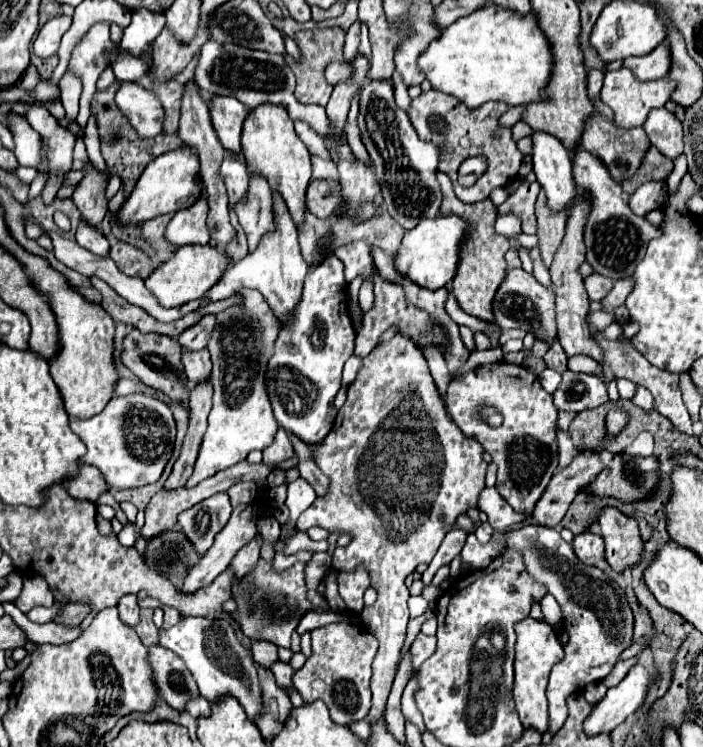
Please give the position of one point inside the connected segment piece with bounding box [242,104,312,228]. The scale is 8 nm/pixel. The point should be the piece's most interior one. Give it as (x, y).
(270, 144)

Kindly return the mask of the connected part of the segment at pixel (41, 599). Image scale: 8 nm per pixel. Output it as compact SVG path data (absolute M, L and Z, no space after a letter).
M42 576L24 578L24 586L20 596L14 600L16 608L22 612L32 610L34 606L50 607L55 603L54 595L48 588L48 582Z

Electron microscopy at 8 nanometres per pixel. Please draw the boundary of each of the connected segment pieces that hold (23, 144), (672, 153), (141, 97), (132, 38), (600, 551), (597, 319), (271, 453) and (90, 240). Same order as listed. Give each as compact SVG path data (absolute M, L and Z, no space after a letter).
M6 114L6 118L8 118L10 132L14 136L14 144L16 144L14 154L18 158L18 164L36 168L40 162L40 146L42 146L40 134L30 128L30 124L26 122L24 116Z
M664 108L652 110L644 124L644 130L646 130L652 146L658 148L658 152L666 154L666 158L674 160L682 154L682 148L684 148L682 124L672 112L668 112Z
M122 82L116 92L116 104L140 136L150 138L162 132L164 108L152 90L146 90L136 82Z
M146 8L136 10L132 14L132 22L128 28L124 28L124 38L120 42L122 50L130 52L136 58L142 58L146 52L150 52L156 36L164 28L166 18L164 14L150 12Z
M584 532L574 538L572 548L580 562L586 566L596 566L600 570L608 570L608 562L604 556L604 540L594 532Z
M604 310L588 314L588 324L594 324L598 330L604 330L604 328L610 326L614 320L616 320L616 316L614 316L612 312L604 312Z
M280 428L280 430L276 432L274 442L264 450L264 462L266 462L266 464L274 464L274 462L288 460L290 456L294 456L292 442L290 442L290 438L288 438L288 432Z
M80 222L80 226L78 226L76 242L78 242L82 248L86 248L86 250L90 250L92 254L102 256L102 258L108 256L108 252L110 252L110 244L108 244L108 240L102 236L102 232L100 232L100 230L90 230L90 226L86 226L84 222Z

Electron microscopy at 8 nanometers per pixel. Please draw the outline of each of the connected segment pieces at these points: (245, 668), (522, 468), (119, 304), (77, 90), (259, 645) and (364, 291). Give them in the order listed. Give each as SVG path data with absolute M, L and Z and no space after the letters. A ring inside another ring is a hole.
M188 616L170 630L160 630L160 644L174 654L178 654L186 666L190 668L192 676L198 682L200 694L210 702L216 704L224 696L232 696L240 702L246 716L256 722L256 718L264 710L262 702L262 688L258 682L258 670L254 666L250 650L246 650L240 640L236 638L232 626L222 618L204 618L204 616Z
M506 362L478 366L462 380L452 378L446 394L446 408L462 434L480 442L482 448L492 456L492 462L498 466L496 490L500 496L516 512L530 510L558 468L558 410L552 404L552 396L540 386L538 376L528 372L524 366L512 366ZM482 402L498 406L502 412L504 422L498 426L498 430L490 430L490 426L482 426L482 422L474 418L474 406L482 406Z
M92 278L90 282L92 282L92 286L102 294L102 308L114 318L114 322L122 322L122 324L134 326L134 328L142 330L144 334L148 334L148 332L164 334L164 336L170 336L170 338L174 338L174 340L176 340L186 328L198 324L198 322L202 320L202 316L210 313L215 314L242 304L241 296L235 294L233 297L231 296L218 302L212 302L208 304L208 306L202 306L202 308L186 314L186 316L180 318L178 322L164 324L164 322L158 322L156 318L150 318L142 308L138 308L138 306L126 302L124 298L120 298L120 296L118 296L110 286L106 286L106 282L102 282L100 278Z
M66 70L66 74L58 82L58 86L60 86L60 92L62 92L60 102L62 102L64 110L66 110L66 116L60 120L60 126L68 130L70 124L74 122L74 116L78 114L78 100L80 100L80 94L82 94L82 82L80 82L80 78L76 74Z
M252 642L252 654L262 668L272 668L272 664L278 660L278 648L268 642Z
M368 280L362 282L360 292L358 292L358 304L362 308L362 312L368 312L374 306L374 294L372 294L372 284Z

